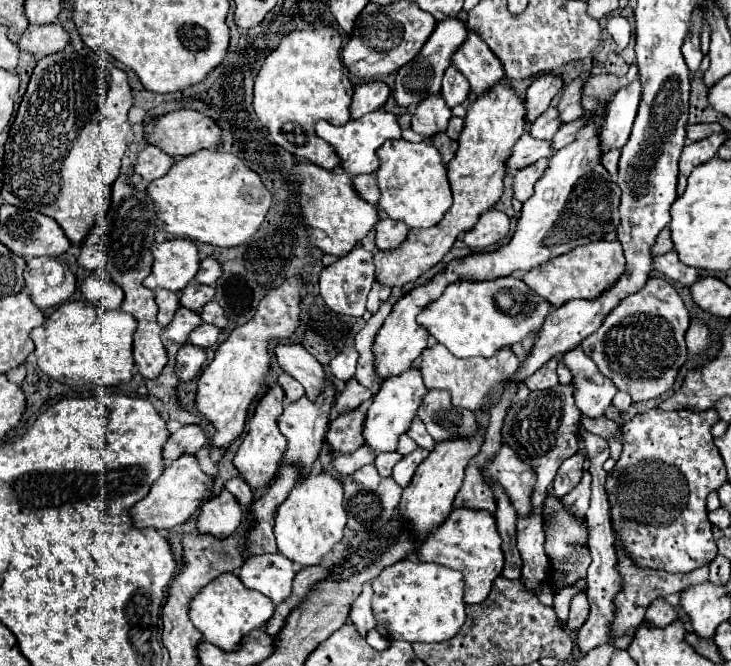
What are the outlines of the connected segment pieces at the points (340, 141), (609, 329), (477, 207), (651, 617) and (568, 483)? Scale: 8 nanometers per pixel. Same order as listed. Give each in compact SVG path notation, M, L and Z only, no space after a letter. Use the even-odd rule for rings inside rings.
M374 110L358 120L350 120L348 124L344 126L334 126L326 120L318 122L316 124L316 134L320 138L324 138L328 144L334 146L336 154L340 156L342 160L342 166L344 170L350 174L350 176L356 176L356 174L370 174L370 172L376 172L380 166L380 160L376 156L376 150L390 138L400 138L402 136L402 128L398 124L398 118L396 114L388 112L388 110Z
M650 278L640 292L624 298L580 346L606 378L628 392L634 402L644 402L658 398L674 386L686 362L684 334L688 322L690 316L678 292L666 280Z
M548 74L540 76L532 82L532 86L526 92L526 100L522 104L520 96L508 86L508 80L494 86L492 90L484 92L476 98L474 104L468 108L468 116L464 118L464 130L458 138L458 152L448 162L448 180L452 186L454 202L450 210L444 214L444 218L428 228L428 230L410 230L404 244L396 250L378 252L374 256L376 264L376 280L390 286L390 288L402 288L406 282L414 282L418 276L428 272L434 264L438 264L444 254L452 248L458 234L470 230L480 214L484 210L490 210L502 196L504 190L504 176L506 176L506 158L510 158L510 150L514 142L522 136L528 126L550 106L552 98L562 90L562 80ZM526 116L526 122L524 122Z
M656 598L648 610L646 610L646 618L650 624L654 626L668 626L670 622L674 622L678 618L678 612L672 604L668 604L664 598Z
M576 452L566 462L562 462L562 466L558 468L558 474L552 482L554 496L566 496L580 482L582 472L584 472L584 460L586 460L586 456Z

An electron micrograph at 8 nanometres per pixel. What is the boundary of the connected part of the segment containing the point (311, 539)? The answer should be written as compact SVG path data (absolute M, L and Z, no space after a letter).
M326 472L308 474L308 478L298 482L278 508L274 536L280 554L302 566L320 564L322 556L328 554L336 542L342 540L346 528L346 510L342 496L342 482Z

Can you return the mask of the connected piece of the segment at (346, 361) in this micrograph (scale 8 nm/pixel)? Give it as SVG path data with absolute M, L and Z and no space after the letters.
M346 348L342 350L332 362L330 362L330 372L334 378L348 382L350 378L354 378L356 372L356 360L358 360L358 352L354 348Z

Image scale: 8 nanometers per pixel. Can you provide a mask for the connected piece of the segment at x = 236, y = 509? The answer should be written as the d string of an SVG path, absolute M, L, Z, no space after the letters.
M222 490L218 496L202 504L196 518L196 530L200 534L210 534L214 538L228 538L238 530L240 522L242 506L228 490Z

